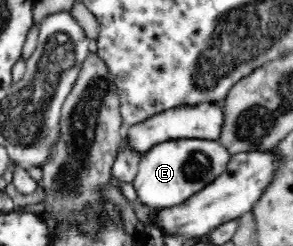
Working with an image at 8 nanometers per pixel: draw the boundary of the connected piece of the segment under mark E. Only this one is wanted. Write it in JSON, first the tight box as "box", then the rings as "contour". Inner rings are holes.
{"box":[132,138,231,209],"contour":[[[188,138],[161,142],[142,153],[132,182],[138,200],[151,209],[180,205],[228,169],[231,153],[219,141]]]}

